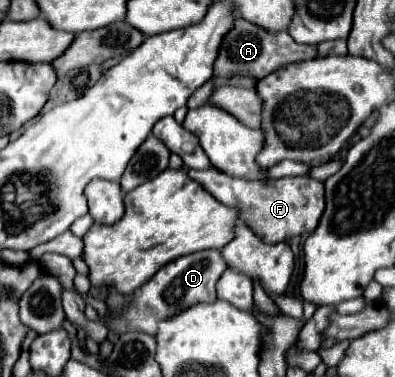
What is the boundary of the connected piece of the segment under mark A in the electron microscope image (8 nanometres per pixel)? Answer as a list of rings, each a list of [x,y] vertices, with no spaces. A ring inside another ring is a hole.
[[[237,19],[235,27],[225,35],[223,45],[219,49],[219,57],[215,61],[215,69],[213,75],[217,77],[233,77],[233,75],[251,75],[255,79],[261,79],[269,73],[273,73],[275,69],[287,65],[287,63],[295,63],[295,61],[303,61],[303,59],[313,59],[313,45],[301,45],[295,43],[287,31],[281,33],[263,33],[263,29],[257,29],[257,25],[249,25],[249,21],[245,19]]]

